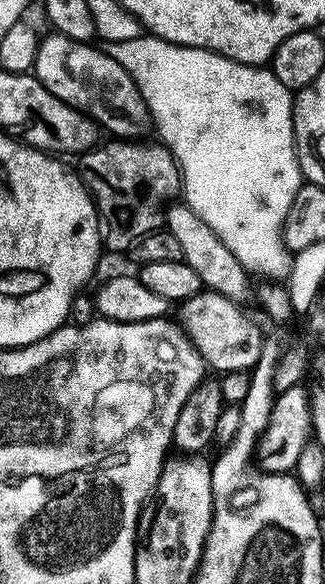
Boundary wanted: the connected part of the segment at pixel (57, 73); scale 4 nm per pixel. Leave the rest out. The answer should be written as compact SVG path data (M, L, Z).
M57 31L51 32L51 34L51 37L43 36L39 40L36 63L32 70L33 76L37 77L40 83L44 83L44 87L48 87L48 91L52 91L52 95L56 95L56 99L68 103L73 109L78 109L86 116L91 117L105 132L107 129L108 132L115 133L115 138L145 138L142 136L149 129L151 132L152 118L136 83L128 75L128 71L124 71L124 67L120 67L120 63L116 63L116 59L112 59L101 48L93 49L93 44L85 41L73 41L72 38Z

